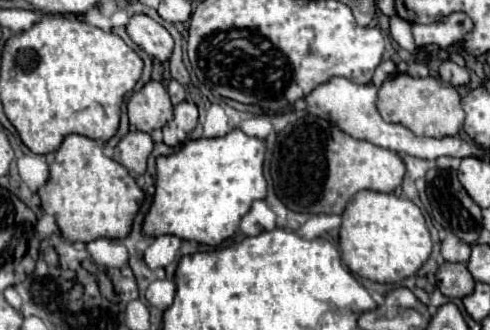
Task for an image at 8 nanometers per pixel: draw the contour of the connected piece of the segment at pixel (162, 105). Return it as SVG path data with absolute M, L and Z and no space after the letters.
M151 80L129 98L127 114L131 128L153 132L173 120L173 104L161 82Z

